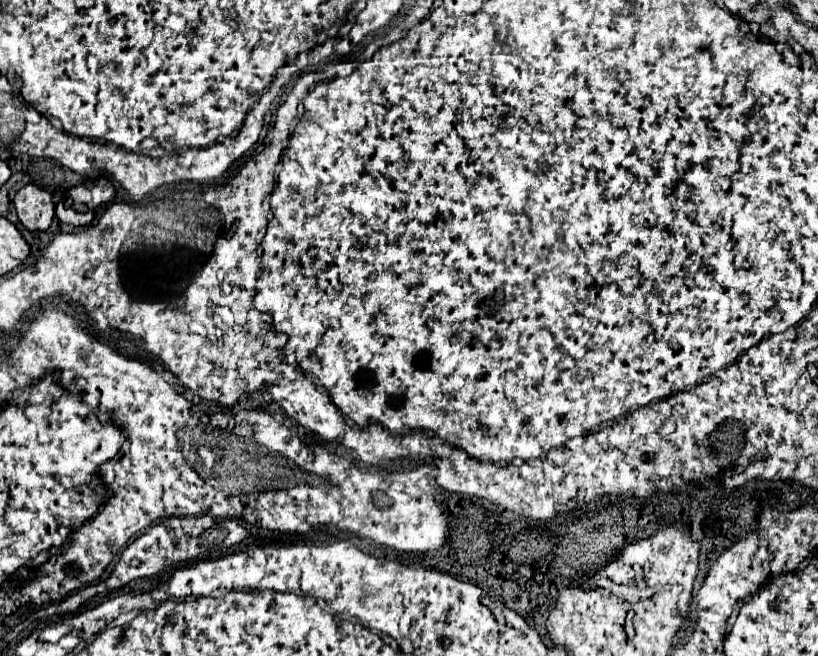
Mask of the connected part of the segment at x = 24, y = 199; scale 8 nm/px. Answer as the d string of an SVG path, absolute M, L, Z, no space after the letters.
M28 184L18 190L14 196L16 214L24 228L30 232L42 232L48 230L54 220L54 202L50 192L36 184Z

